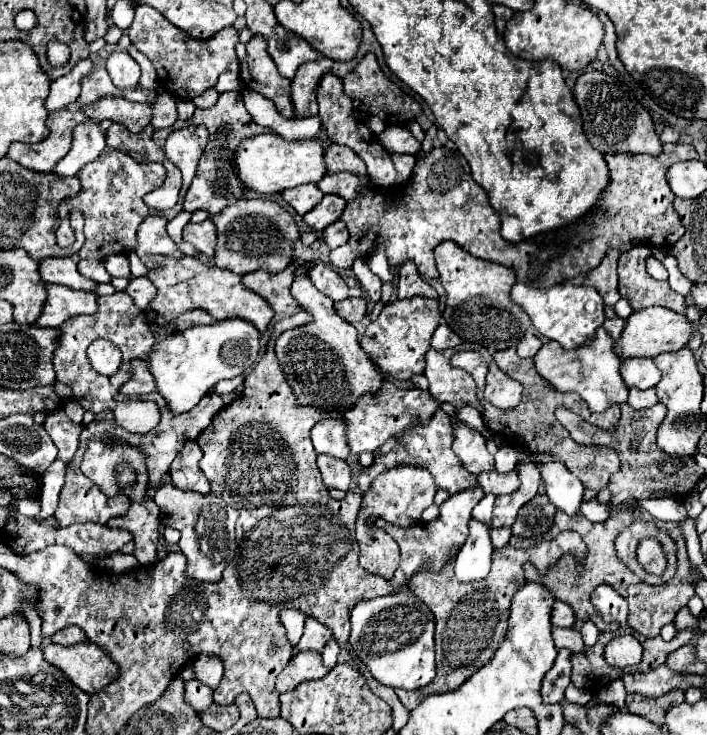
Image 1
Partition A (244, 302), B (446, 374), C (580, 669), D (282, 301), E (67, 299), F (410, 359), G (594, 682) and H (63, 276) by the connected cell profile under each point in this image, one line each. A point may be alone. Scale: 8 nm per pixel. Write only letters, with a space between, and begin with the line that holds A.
A
B
C G
D
E
F
H

